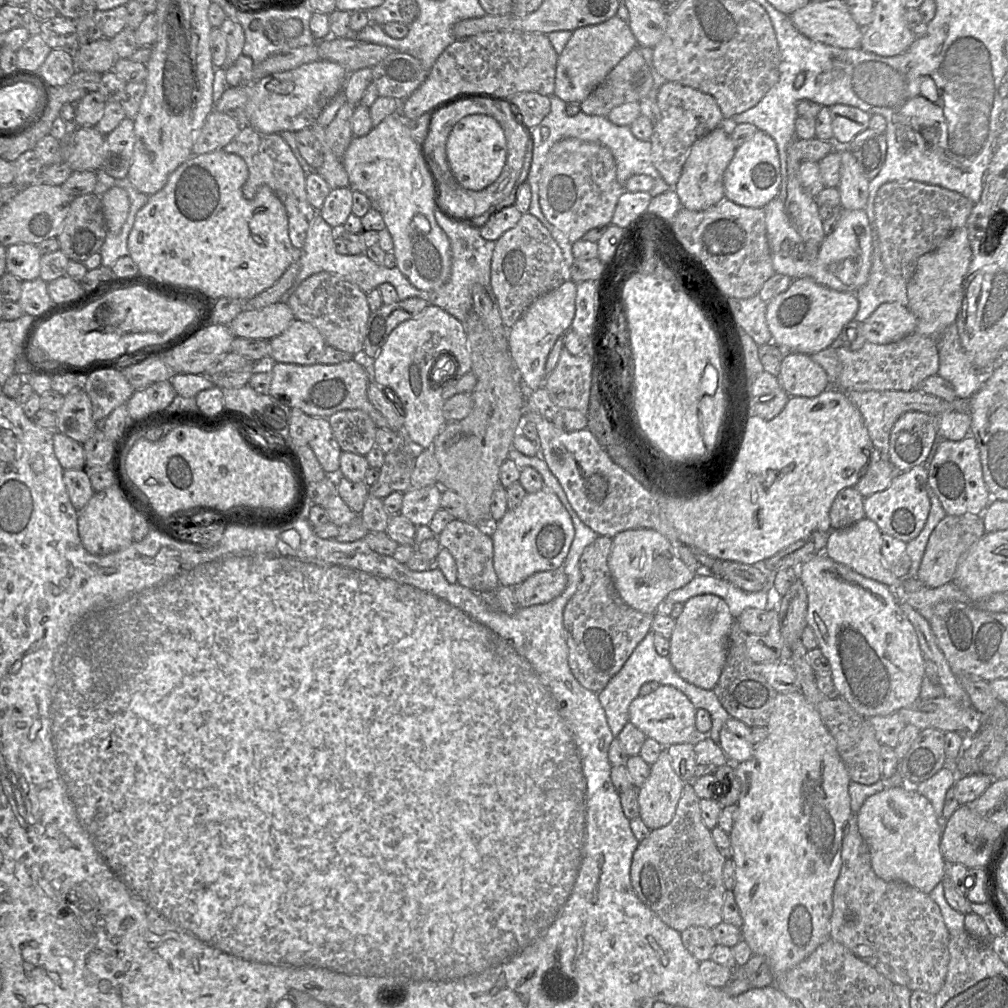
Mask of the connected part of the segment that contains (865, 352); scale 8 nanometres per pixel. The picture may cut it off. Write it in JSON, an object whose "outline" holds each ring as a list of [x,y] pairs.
{"outline":[[[917,332],[888,344],[865,342],[856,351],[850,351],[842,345],[836,349],[836,353],[841,362],[841,372],[832,387],[843,391],[911,391],[915,390],[919,383],[928,376],[937,374],[939,368],[939,354],[935,338]]]}

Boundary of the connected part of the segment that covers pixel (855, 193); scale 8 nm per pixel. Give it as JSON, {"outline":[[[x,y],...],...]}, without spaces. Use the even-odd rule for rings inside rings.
{"outline":[[[837,148],[841,155],[840,182],[838,190],[842,209],[865,210],[868,200],[869,182],[863,174],[855,156],[847,148]]]}

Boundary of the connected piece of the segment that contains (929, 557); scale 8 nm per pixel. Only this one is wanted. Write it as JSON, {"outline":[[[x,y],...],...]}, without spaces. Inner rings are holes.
{"outline":[[[966,513],[961,516],[946,515],[932,531],[917,572],[918,580],[927,587],[937,588],[951,582],[961,556],[984,534],[982,515]]]}

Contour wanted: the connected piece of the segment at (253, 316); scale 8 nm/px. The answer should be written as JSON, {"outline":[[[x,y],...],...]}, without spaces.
{"outline":[[[285,301],[268,305],[257,310],[243,310],[228,325],[234,337],[266,339],[280,335],[294,315]]]}

